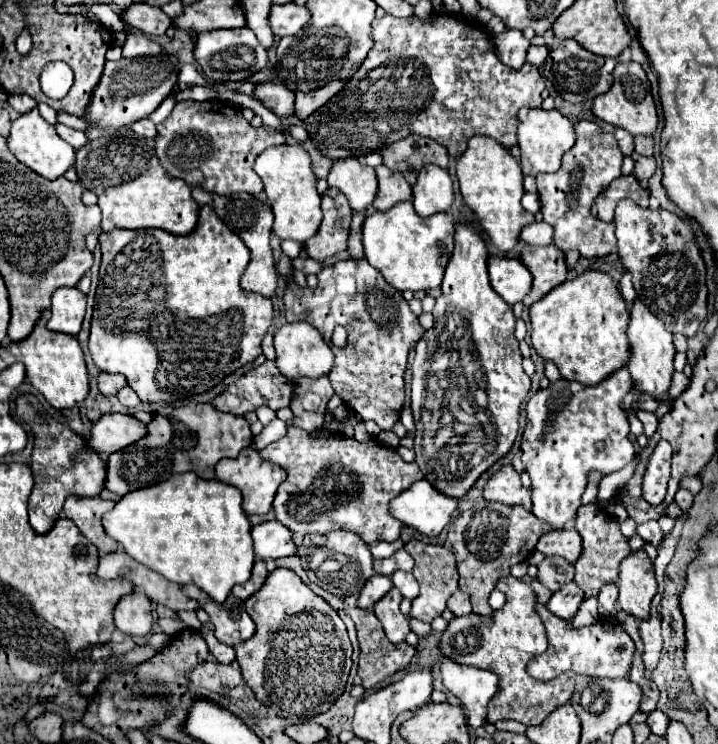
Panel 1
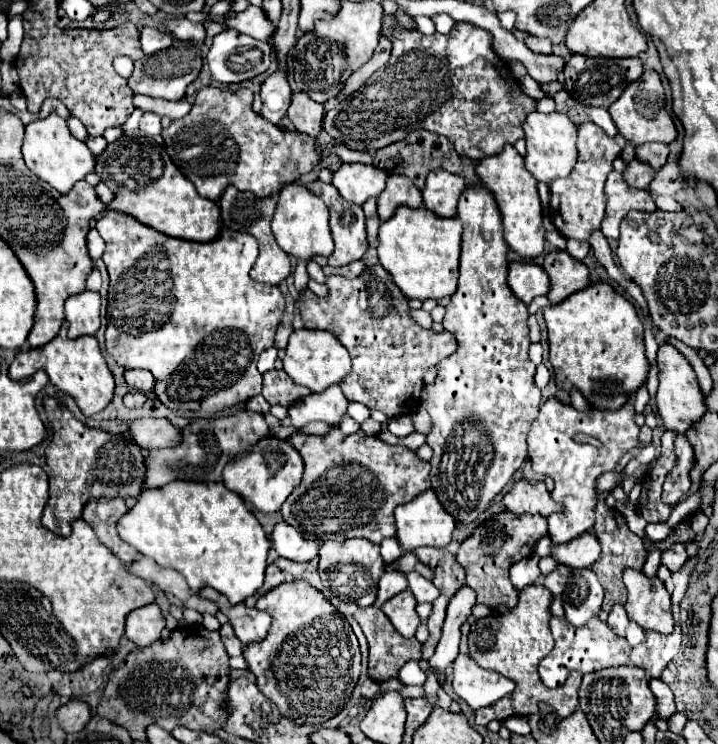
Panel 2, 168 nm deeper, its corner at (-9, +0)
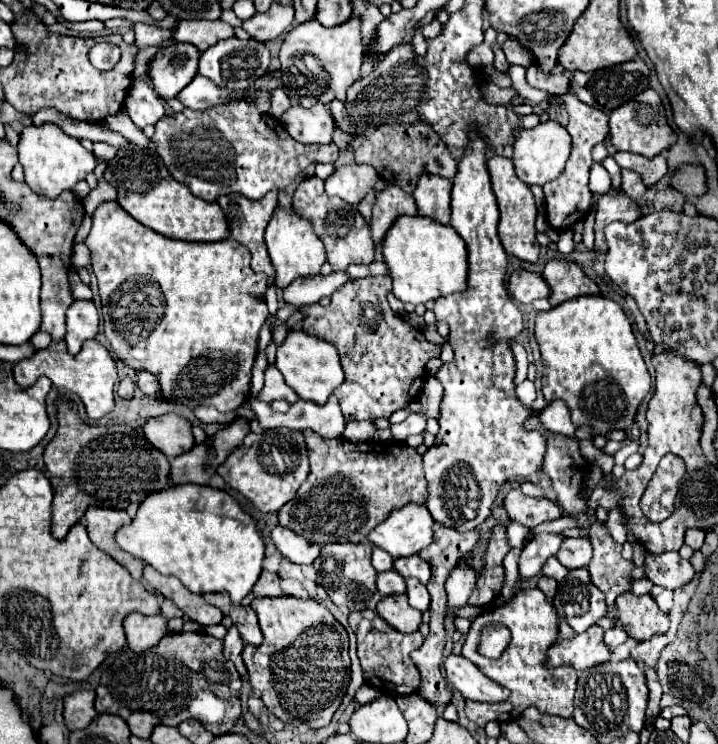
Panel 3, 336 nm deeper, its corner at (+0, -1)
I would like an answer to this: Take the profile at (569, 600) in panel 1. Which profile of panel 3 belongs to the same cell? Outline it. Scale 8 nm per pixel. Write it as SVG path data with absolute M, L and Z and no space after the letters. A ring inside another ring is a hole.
M586 568L570 570L568 576L558 582L554 608L558 616L564 618L578 634L588 630L608 612L604 594L592 584Z

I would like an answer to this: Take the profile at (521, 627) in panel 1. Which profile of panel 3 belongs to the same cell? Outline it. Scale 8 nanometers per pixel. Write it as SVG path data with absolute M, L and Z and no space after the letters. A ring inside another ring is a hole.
M538 588L532 590L520 590L510 600L506 600L502 606L498 606L492 612L484 612L476 616L472 622L462 648L462 656L466 656L470 662L474 662L482 674L492 678L498 684L504 684L510 690L510 696L502 704L475 704L467 700L465 706L466 716L476 722L478 726L486 726L490 720L496 722L510 722L516 720L528 706L536 706L542 712L572 718L574 710L574 690L578 682L578 674L574 668L560 666L560 668L548 668L548 648L558 640L558 614L554 606L546 600L544 592ZM488 622L502 622L512 632L512 642L504 650L502 658L488 660L478 654L478 636L480 626Z

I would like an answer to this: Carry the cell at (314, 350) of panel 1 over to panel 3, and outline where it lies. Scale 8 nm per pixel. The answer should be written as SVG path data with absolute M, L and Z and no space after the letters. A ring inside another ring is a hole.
M290 332L284 344L278 348L276 368L282 372L286 384L302 398L316 404L324 404L328 396L342 384L344 372L340 368L340 356L336 348L320 338L312 338L306 332Z

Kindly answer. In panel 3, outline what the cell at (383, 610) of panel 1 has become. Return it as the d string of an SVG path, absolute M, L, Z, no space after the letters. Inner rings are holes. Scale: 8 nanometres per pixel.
M406 594L384 596L378 602L378 614L390 626L394 626L398 632L404 632L404 634L416 632L418 626L420 626L420 622L422 622L422 612L420 610L414 610L408 604L408 596Z

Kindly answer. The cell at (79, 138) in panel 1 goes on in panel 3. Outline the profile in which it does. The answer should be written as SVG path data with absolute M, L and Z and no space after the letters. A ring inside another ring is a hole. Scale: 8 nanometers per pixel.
M94 142L94 156L98 162L100 160L112 160L116 154L118 154L118 148L104 144L104 142Z

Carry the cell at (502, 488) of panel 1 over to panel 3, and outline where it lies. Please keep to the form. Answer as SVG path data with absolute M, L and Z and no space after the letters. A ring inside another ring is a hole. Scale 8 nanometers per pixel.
M510 490L504 508L512 522L518 522L526 528L536 528L542 522L556 520L562 516L560 506L548 498L530 498L524 496L520 490Z

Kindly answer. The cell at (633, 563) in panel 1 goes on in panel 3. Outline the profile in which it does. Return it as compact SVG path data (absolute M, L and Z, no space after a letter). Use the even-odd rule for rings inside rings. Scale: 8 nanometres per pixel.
M624 592L616 600L618 620L626 634L638 642L652 638L654 634L662 634L668 630L670 618L664 614L652 596L634 596Z

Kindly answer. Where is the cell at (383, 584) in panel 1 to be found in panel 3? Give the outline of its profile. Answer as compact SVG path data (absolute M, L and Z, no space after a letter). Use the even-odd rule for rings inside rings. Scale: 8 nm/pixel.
M390 570L390 572L382 572L378 574L378 592L382 596L390 596L390 594L404 594L406 592L406 582L404 578L396 572L396 570Z

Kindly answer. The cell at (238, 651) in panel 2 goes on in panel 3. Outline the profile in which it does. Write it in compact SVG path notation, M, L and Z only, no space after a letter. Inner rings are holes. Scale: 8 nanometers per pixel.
M232 626L224 638L224 656L228 658L240 658L244 648L244 640L240 638L240 632L236 626Z

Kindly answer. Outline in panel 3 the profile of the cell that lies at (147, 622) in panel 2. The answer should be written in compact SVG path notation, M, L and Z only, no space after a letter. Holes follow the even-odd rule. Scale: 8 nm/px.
M128 614L124 620L124 630L128 638L128 646L134 652L144 652L148 648L154 648L166 630L166 618L162 614L158 616L144 616L144 614Z

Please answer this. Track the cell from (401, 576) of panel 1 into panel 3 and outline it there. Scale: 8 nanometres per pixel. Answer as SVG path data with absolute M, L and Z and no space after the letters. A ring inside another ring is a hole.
M408 578L406 580L408 584L408 598L410 598L410 606L420 610L420 612L426 612L430 608L430 594L428 594L428 588L424 584L420 584L418 580L412 580Z

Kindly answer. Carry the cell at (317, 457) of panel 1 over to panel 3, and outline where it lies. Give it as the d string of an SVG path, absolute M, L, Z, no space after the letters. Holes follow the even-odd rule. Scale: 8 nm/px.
M306 430L306 432L304 432L304 438L306 438L306 444L308 444L310 476L308 476L308 480L300 486L300 490L298 490L296 496L294 496L294 500L290 500L288 504L284 504L284 508L278 512L280 524L286 526L286 528L290 528L290 530L294 530L296 534L300 534L300 536L304 536L304 538L308 538L308 540L312 540L312 542L316 542L316 544L320 544L320 546L324 546L324 544L334 544L334 542L360 544L360 540L364 540L364 538L368 536L368 532L370 532L374 526L378 526L392 510L402 508L402 506L406 506L406 504L410 504L410 502L414 502L414 504L426 504L428 490L426 490L426 478L424 478L424 468L422 468L422 456L420 456L414 448L410 448L408 444L404 444L404 442L390 442L390 450L388 450L388 446L380 450L380 444L378 444L378 450L376 450L374 444L366 444L366 442L364 442L364 444L352 444L352 442L348 442L346 438L334 438L334 440L330 440L330 438L318 436L318 434L312 432L312 430Z

